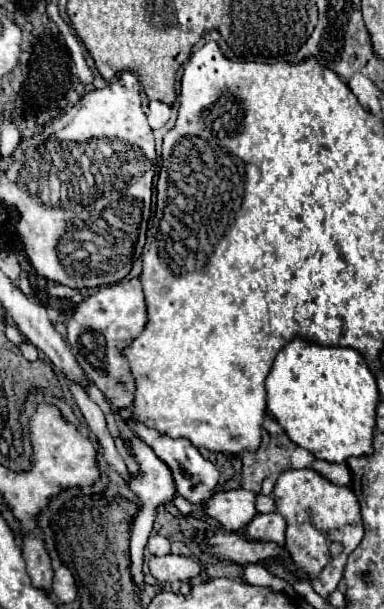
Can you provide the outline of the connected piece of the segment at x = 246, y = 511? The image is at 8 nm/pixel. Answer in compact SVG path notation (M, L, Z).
M244 488L222 490L214 492L210 500L202 504L202 510L214 520L218 520L224 526L224 530L240 530L256 514L254 500L256 494Z

